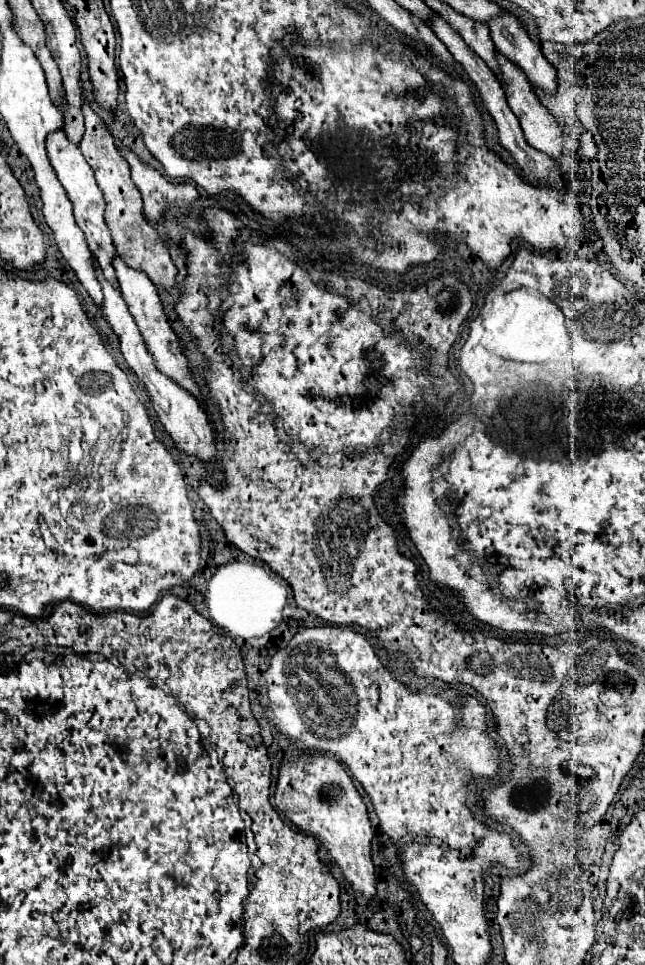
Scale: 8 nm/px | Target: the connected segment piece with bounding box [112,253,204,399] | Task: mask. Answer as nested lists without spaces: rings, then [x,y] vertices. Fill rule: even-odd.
[[[118,253],[112,261],[114,269],[116,269],[116,277],[118,277],[118,285],[120,285],[120,291],[130,307],[130,313],[134,315],[136,323],[138,323],[138,329],[142,331],[142,337],[146,339],[146,345],[150,347],[150,353],[154,355],[156,363],[158,363],[158,369],[166,375],[170,375],[176,383],[182,383],[182,387],[186,387],[196,399],[204,399],[200,395],[200,387],[192,381],[192,373],[186,365],[186,357],[182,353],[182,349],[178,349],[178,337],[174,335],[166,315],[164,315],[164,309],[162,309],[162,303],[160,303],[160,297],[158,297],[158,291],[154,287],[154,283],[148,279],[148,275],[144,271],[138,271],[138,269],[132,269]]]

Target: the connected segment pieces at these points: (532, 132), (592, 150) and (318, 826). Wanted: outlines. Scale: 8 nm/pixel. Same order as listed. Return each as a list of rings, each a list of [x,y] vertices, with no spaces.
[[[502,59],[502,73],[506,75],[506,97],[508,97],[508,105],[514,111],[514,115],[518,117],[526,141],[534,149],[546,153],[548,157],[552,157],[556,161],[562,159],[564,157],[564,133],[560,129],[560,125],[556,123],[556,119],[536,99],[530,83],[528,83],[528,79],[522,75],[522,71],[518,71],[518,67],[514,67],[514,63],[510,63],[508,59]]]
[[[590,131],[582,133],[580,141],[582,141],[582,153],[584,153],[584,157],[594,159],[596,153],[598,153],[598,149],[596,149],[596,143],[594,143],[594,139],[592,139],[592,133],[590,133]]]
[[[298,751],[288,755],[280,767],[274,803],[288,821],[292,821],[304,833],[314,835],[314,839],[328,849],[330,857],[340,867],[344,879],[354,891],[358,891],[362,897],[376,895],[374,863],[370,857],[370,841],[374,831],[360,793],[336,759],[320,755],[304,757],[298,755]]]

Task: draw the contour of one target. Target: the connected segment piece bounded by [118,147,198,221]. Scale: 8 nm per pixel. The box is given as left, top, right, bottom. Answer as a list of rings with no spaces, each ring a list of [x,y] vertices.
[[[122,147],[118,151],[130,165],[132,181],[142,193],[144,215],[148,219],[158,221],[168,207],[190,207],[198,199],[196,187],[188,183],[170,183],[128,147]]]

